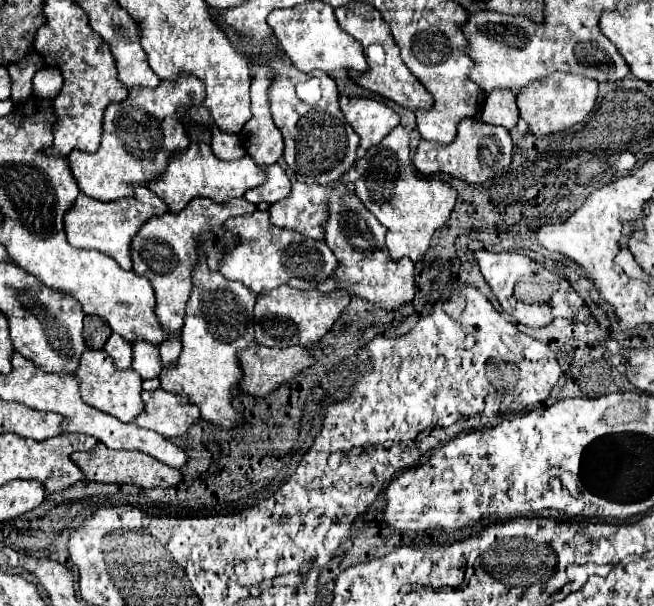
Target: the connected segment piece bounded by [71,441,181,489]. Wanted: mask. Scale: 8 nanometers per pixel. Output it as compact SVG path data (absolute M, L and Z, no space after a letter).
M101 441L97 443L95 449L83 451L83 453L73 453L71 461L77 463L77 467L83 471L83 475L91 481L103 481L103 483L133 483L139 487L171 487L181 481L179 469L173 469L169 465L163 465L161 461L155 461L155 457L149 457L147 453L139 451L113 451L107 449Z

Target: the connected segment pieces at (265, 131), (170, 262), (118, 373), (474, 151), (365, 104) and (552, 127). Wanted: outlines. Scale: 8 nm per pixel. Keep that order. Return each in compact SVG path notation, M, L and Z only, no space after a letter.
M251 63L251 111L253 117L245 123L241 131L243 147L247 149L249 157L257 161L257 165L271 165L277 163L283 155L283 137L279 127L271 119L269 101L267 101L267 87L273 77L269 67L261 67Z
M193 199L191 205L187 205L179 213L163 213L157 217L151 217L147 223L141 225L137 235L131 241L131 259L133 259L133 271L137 275L143 275L151 281L155 291L155 315L167 333L167 339L159 345L159 353L163 359L163 365L173 363L181 353L181 339L179 333L183 329L183 317L185 317L185 303L191 293L191 269L197 261L195 241L193 237L203 235L205 239L205 251L209 255L209 267L211 271L217 271L219 257L223 255L223 247L233 237L223 229L223 223L229 217L237 215L249 215L257 207L249 203L247 199L231 199L223 205L215 205L215 201L207 199Z
M101 349L101 351L85 351L79 361L77 377L81 379L81 397L87 401L87 405L105 411L109 415L115 415L123 423L131 423L145 407L141 399L141 377L135 373L135 369L117 369L113 359Z
M465 117L459 123L457 135L449 145L439 145L439 143L421 139L415 151L413 163L425 175L449 173L467 183L483 183L489 177L503 171L511 163L511 149L513 149L513 143L511 143L511 135L507 129L499 125L487 125L479 117Z
M351 97L341 111L353 131L361 137L361 147L365 149L377 145L395 125L399 125L399 115L377 99Z
M555 73L551 81L533 81L531 85L523 87L517 93L517 107L521 117L527 121L529 129L537 137L543 137L549 133L559 133L563 129L569 129L575 123L581 123L593 109L595 99L597 99L595 79L575 73Z

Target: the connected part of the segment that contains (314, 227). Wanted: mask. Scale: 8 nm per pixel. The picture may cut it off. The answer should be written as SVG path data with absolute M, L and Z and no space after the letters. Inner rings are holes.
M292 181L292 190L287 199L281 199L271 205L271 223L297 231L305 237L323 239L321 223L327 219L325 213L325 199L331 193L329 185L307 185L305 183Z

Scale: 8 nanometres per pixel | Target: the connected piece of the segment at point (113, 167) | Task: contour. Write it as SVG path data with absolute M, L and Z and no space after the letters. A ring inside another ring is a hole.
M177 75L175 81L161 81L157 87L129 87L129 97L123 103L111 103L103 117L103 139L95 153L69 153L69 167L85 195L99 201L115 201L133 193L133 185L145 185L157 179L169 157L189 145L185 127L177 117L177 109L203 105L205 83L195 75ZM149 137L149 145L139 141Z

